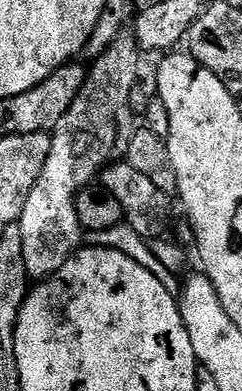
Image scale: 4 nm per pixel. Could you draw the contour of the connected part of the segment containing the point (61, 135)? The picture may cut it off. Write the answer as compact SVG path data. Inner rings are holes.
M120 32L95 56L98 58L94 62L89 62L82 90L68 107L68 115L64 115L64 119L60 119L60 123L50 133L50 150L44 163L44 171L40 171L40 179L36 179L36 187L32 187L32 195L28 195L28 203L24 203L24 211L16 222L24 243L24 267L27 278L49 277L68 258L74 256L83 244L84 230L76 211L76 199L79 191L91 184L107 165L125 158L130 137L136 128L136 114L130 109L130 96L140 81L138 56L140 50L133 32Z

